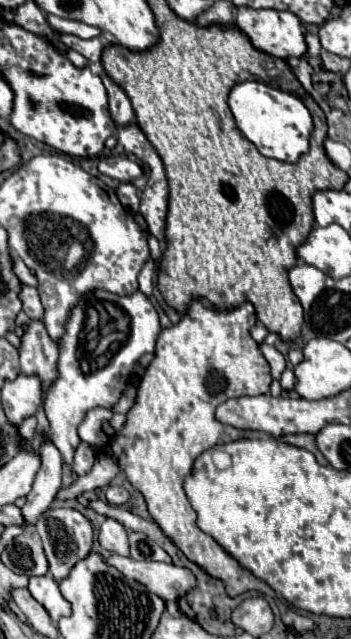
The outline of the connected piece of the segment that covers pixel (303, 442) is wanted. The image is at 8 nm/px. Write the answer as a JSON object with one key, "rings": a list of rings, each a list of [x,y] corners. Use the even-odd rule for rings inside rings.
{"rings":[[[299,433],[299,435],[285,435],[285,437],[281,437],[281,439],[283,439],[285,443],[291,443],[291,445],[297,445],[297,447],[303,447],[303,449],[311,451],[321,465],[327,465],[327,459],[325,459],[325,457],[319,453],[319,449],[315,447],[315,437],[313,437],[313,435]]]}

